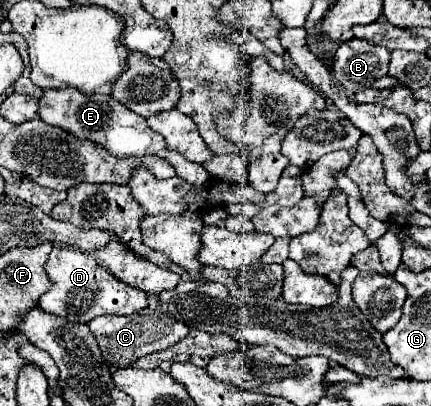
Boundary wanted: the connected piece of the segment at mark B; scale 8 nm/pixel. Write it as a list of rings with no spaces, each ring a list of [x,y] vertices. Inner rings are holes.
[[[348,40],[336,50],[332,76],[346,88],[348,94],[370,88],[378,78],[388,74],[390,52],[382,46],[372,46],[364,40]]]

